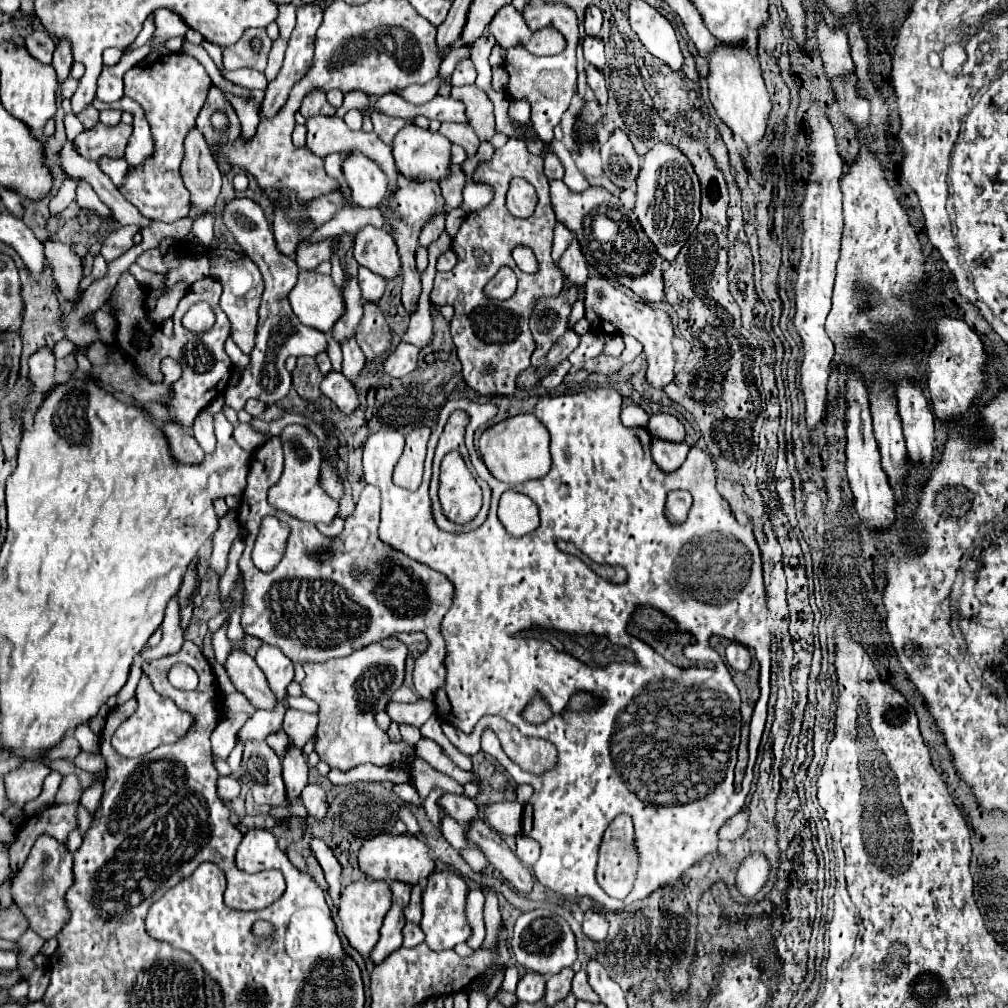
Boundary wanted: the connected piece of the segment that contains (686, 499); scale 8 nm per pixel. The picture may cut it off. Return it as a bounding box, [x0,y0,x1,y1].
[664,491,693,524]

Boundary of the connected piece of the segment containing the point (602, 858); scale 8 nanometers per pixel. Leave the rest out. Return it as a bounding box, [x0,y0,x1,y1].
[596,814,636,900]

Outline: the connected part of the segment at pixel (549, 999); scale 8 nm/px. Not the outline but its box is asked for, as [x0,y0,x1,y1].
[544,968,574,1006]

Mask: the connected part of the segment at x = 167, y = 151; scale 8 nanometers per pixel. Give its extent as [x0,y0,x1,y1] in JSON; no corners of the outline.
[118,54,212,224]

